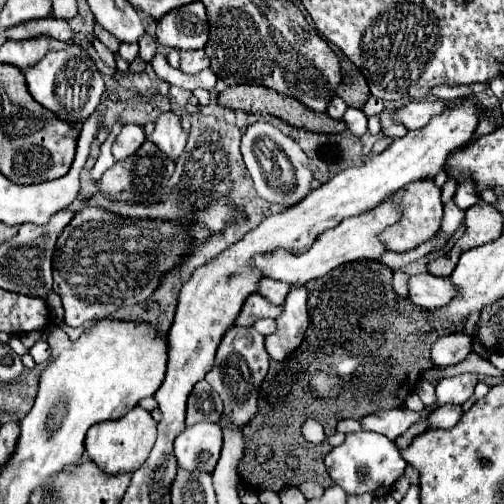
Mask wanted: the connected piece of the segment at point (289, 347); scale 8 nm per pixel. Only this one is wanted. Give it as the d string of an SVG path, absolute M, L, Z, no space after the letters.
M291 288L281 316L275 320L277 330L269 336L265 336L265 348L273 360L285 360L289 352L293 352L307 330L309 324L309 314L307 314L307 288Z

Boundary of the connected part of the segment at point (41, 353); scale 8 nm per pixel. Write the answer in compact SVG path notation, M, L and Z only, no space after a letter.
M37 342L31 350L29 350L29 354L33 356L33 360L35 360L35 364L41 364L41 362L47 362L49 358L51 358L51 352L49 352L49 346L47 346L47 342Z

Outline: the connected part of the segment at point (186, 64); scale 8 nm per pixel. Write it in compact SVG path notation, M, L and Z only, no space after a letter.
M181 50L181 72L199 74L205 68L209 68L209 58L203 50Z

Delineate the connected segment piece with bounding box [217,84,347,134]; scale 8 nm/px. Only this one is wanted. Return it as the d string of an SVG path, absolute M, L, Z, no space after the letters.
M233 86L233 88L227 88L223 92L219 92L217 96L217 102L219 106L223 108L229 108L229 110L243 110L247 114L271 114L271 116L277 116L281 118L283 122L287 122L289 126L295 126L295 128L303 128L303 130L309 130L309 132L317 132L317 134L333 134L333 132L343 132L347 126L343 120L333 120L331 116L327 114L317 114L313 110L309 110L307 106L303 106L301 102L297 102L295 98L289 98L289 96L283 96L283 94L277 94L275 90L269 90L265 86Z

